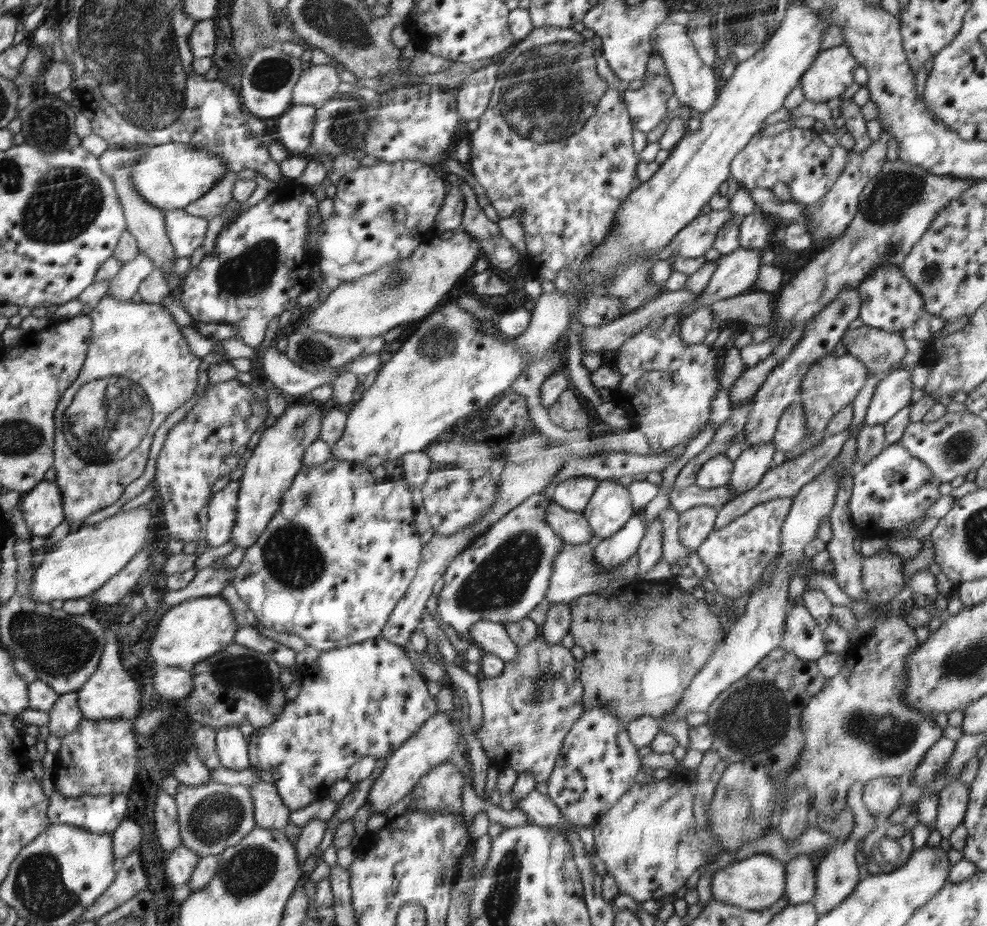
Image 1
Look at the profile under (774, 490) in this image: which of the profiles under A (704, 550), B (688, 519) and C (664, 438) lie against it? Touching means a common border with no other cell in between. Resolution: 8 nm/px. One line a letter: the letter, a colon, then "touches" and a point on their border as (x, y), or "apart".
A: touches (753, 507)
B: touches (714, 519)
C: apart

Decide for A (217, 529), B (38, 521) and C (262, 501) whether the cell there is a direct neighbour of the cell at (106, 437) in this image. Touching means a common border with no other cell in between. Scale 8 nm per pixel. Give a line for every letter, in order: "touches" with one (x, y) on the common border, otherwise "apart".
A: apart
B: touches (61, 499)
C: apart

